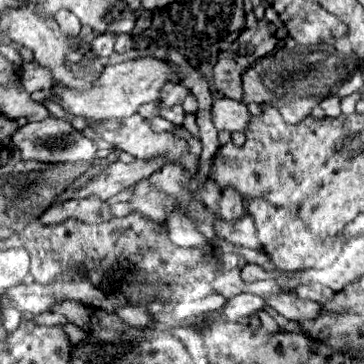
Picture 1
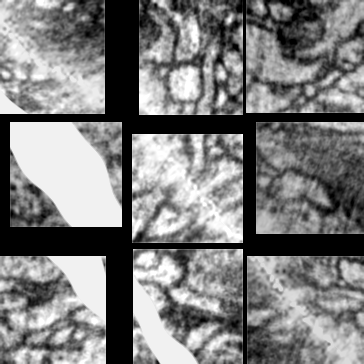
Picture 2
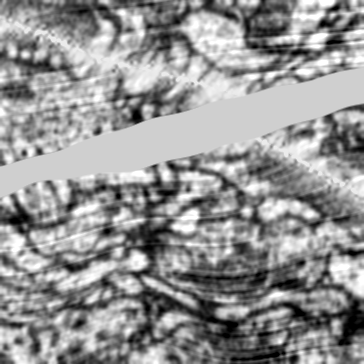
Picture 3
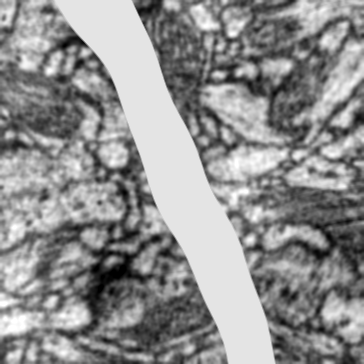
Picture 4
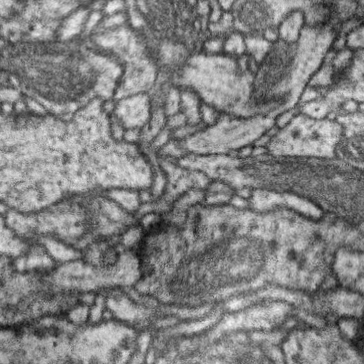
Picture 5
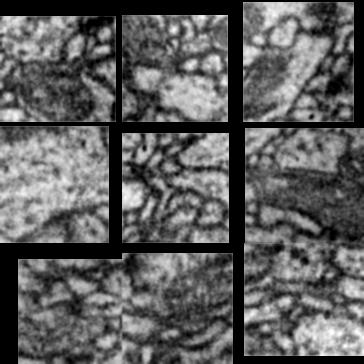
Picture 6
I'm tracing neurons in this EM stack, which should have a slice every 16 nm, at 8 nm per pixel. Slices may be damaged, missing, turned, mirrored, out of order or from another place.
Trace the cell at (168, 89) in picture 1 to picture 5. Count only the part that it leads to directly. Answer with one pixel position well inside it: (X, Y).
(191, 105)

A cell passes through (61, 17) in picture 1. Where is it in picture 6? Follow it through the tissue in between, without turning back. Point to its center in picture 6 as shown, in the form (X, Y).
(285, 35)

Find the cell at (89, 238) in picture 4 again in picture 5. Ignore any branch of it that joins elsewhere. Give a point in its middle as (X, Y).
(128, 200)

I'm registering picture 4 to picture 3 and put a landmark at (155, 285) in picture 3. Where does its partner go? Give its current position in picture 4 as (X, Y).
(103, 348)

